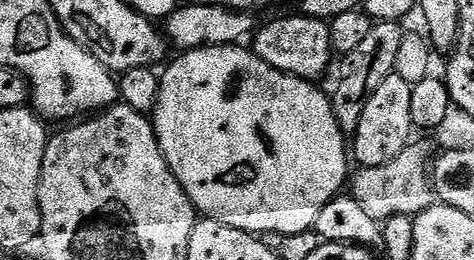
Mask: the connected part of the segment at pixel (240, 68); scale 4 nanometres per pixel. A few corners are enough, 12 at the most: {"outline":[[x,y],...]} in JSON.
{"outline":[[242,45],[152,112],[199,216],[304,233],[347,186],[330,95]]}

